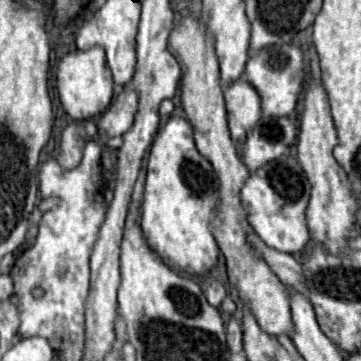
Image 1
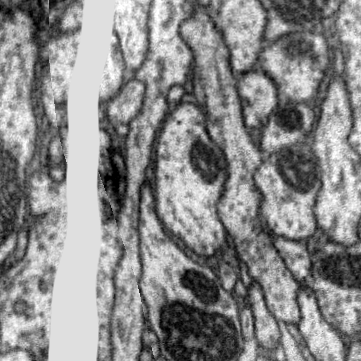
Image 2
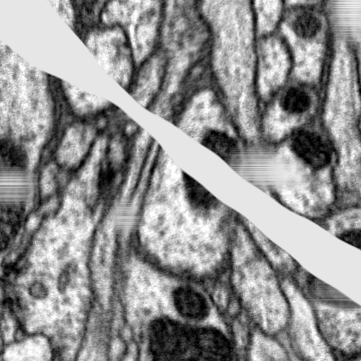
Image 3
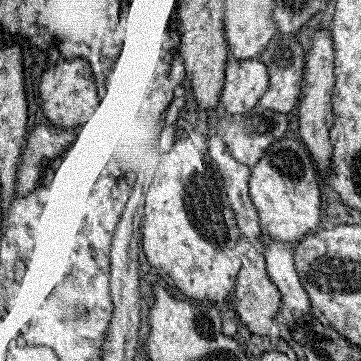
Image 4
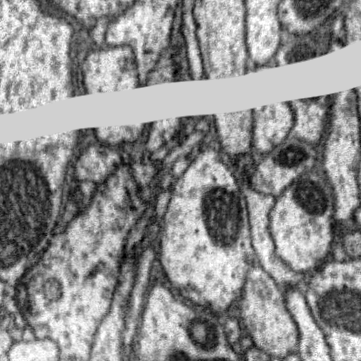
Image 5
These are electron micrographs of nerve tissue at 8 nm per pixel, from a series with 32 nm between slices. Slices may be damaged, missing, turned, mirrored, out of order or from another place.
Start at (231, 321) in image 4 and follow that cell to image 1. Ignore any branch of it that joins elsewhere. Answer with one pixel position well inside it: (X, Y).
(216, 293)

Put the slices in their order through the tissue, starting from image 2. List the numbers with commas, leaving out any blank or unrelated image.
2, 1, 3, 5, 4

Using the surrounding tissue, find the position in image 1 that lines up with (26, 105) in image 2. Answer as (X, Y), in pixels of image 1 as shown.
(42, 92)

